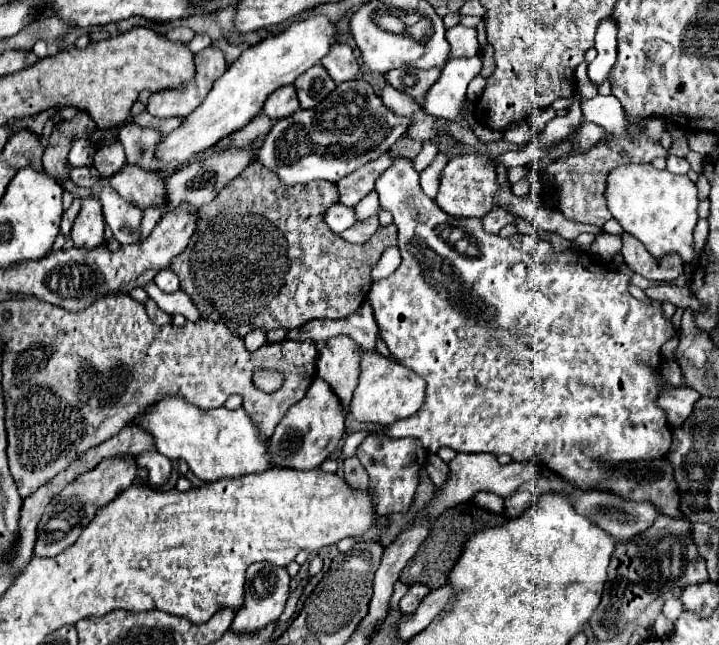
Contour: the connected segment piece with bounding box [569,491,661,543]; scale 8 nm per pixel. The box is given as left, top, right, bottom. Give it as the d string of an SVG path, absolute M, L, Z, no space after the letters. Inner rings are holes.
M573 491L569 495L575 511L579 515L585 515L591 523L599 525L605 533L611 533L615 543L623 543L627 539L635 539L635 535L647 531L647 527L653 525L653 521L661 515L649 501L627 501L615 493L597 493L597 491Z

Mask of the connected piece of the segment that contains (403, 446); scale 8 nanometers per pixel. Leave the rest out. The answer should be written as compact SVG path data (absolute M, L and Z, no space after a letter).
M369 433L363 443L357 447L357 457L365 471L369 473L369 493L373 495L373 505L379 515L391 515L391 513L407 513L417 483L419 483L419 469L425 465L425 449L419 447L419 443L413 437L405 439L391 439L391 437L379 437L377 433Z

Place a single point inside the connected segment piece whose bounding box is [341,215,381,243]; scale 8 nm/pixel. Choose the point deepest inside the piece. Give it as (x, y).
(362, 230)

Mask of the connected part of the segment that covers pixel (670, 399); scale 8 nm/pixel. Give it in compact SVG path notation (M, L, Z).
M687 385L683 387L669 387L663 389L659 397L659 407L667 413L669 425L679 427L683 421L695 411L695 401L699 401L699 393L689 389Z

